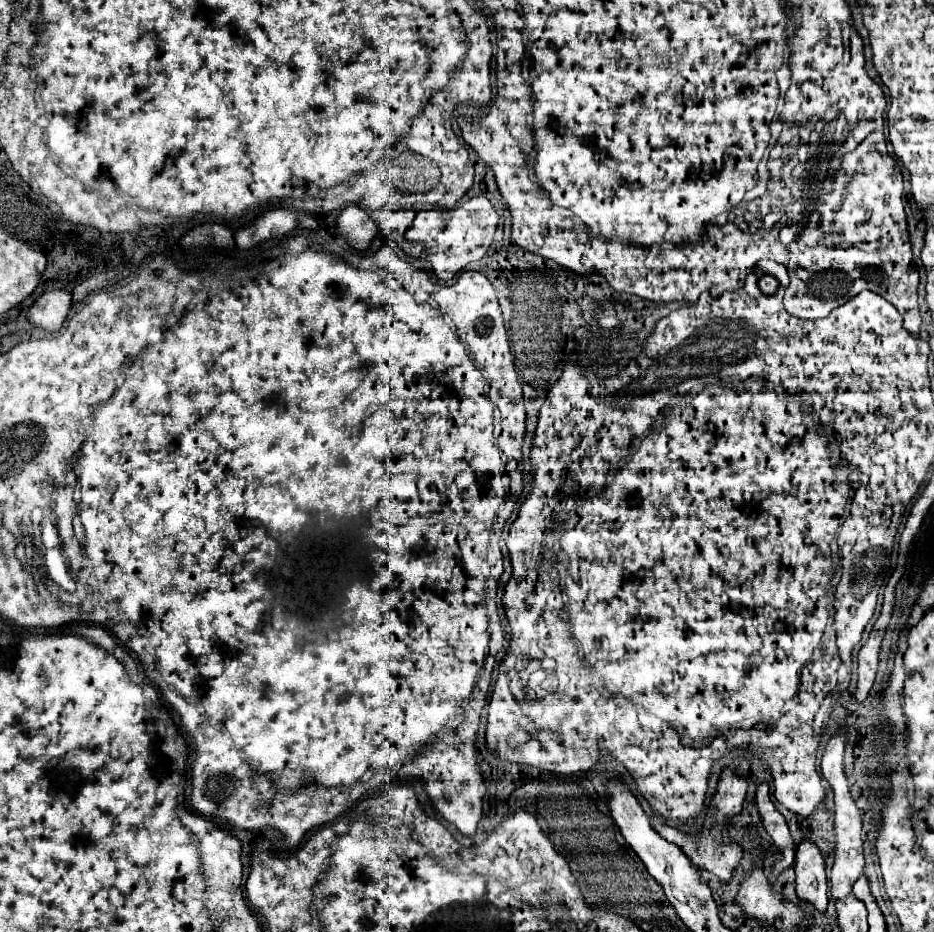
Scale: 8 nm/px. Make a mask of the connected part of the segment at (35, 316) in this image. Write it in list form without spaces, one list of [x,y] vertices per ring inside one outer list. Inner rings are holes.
[[[62,289],[46,291],[30,309],[28,321],[44,331],[58,331],[72,307],[72,295]]]

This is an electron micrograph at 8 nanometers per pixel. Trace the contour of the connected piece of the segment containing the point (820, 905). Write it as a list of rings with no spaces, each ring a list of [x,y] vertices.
[[[804,839],[796,847],[796,895],[802,901],[812,903],[816,909],[824,911],[828,905],[828,885],[824,873],[824,855],[816,843]]]

